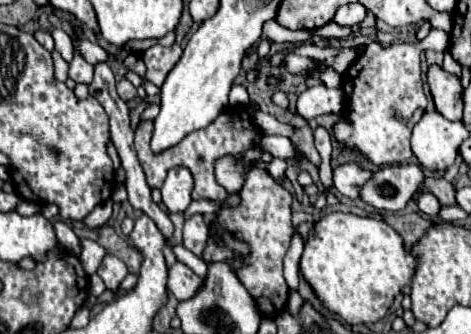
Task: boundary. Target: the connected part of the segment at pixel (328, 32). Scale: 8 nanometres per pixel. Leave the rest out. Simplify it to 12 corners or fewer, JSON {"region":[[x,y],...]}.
{"region":[[335,22],[313,28],[313,36],[345,38],[351,28],[337,26]]}

